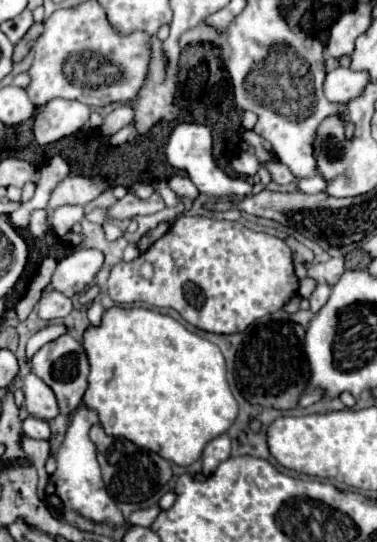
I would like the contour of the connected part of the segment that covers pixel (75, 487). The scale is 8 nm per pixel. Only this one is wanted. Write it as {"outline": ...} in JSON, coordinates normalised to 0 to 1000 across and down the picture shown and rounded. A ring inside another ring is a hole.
{"outline":[[[212,749],[180,779],[175,790],[175,804],[164,812],[164,823],[154,830],[149,852],[154,863],[149,871],[133,878],[127,897],[122,897],[122,926],[159,941],[202,941],[212,945],[223,956],[239,956],[249,963],[297,963],[297,967],[324,967],[324,945],[313,941],[313,934],[302,930],[302,923],[286,915],[271,878],[265,878],[265,860],[255,849],[255,823],[244,819],[233,793],[260,779],[260,764],[255,756],[233,753],[233,749]]]}

